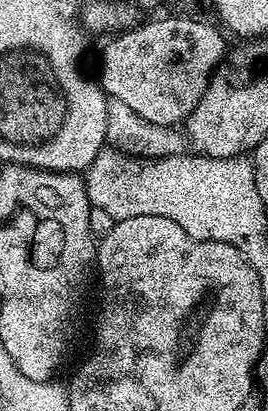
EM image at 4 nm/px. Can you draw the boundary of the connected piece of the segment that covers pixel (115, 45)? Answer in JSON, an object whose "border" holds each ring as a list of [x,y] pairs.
{"border":[[[165,16],[162,20],[149,20],[146,24],[139,24],[114,35],[114,40],[102,50],[99,77],[101,91],[106,97],[131,106],[131,110],[135,110],[135,114],[147,122],[166,126],[180,125],[193,113],[199,98],[203,98],[213,69],[226,55],[226,37],[216,23],[213,25],[205,20],[192,20],[189,16]]]}

